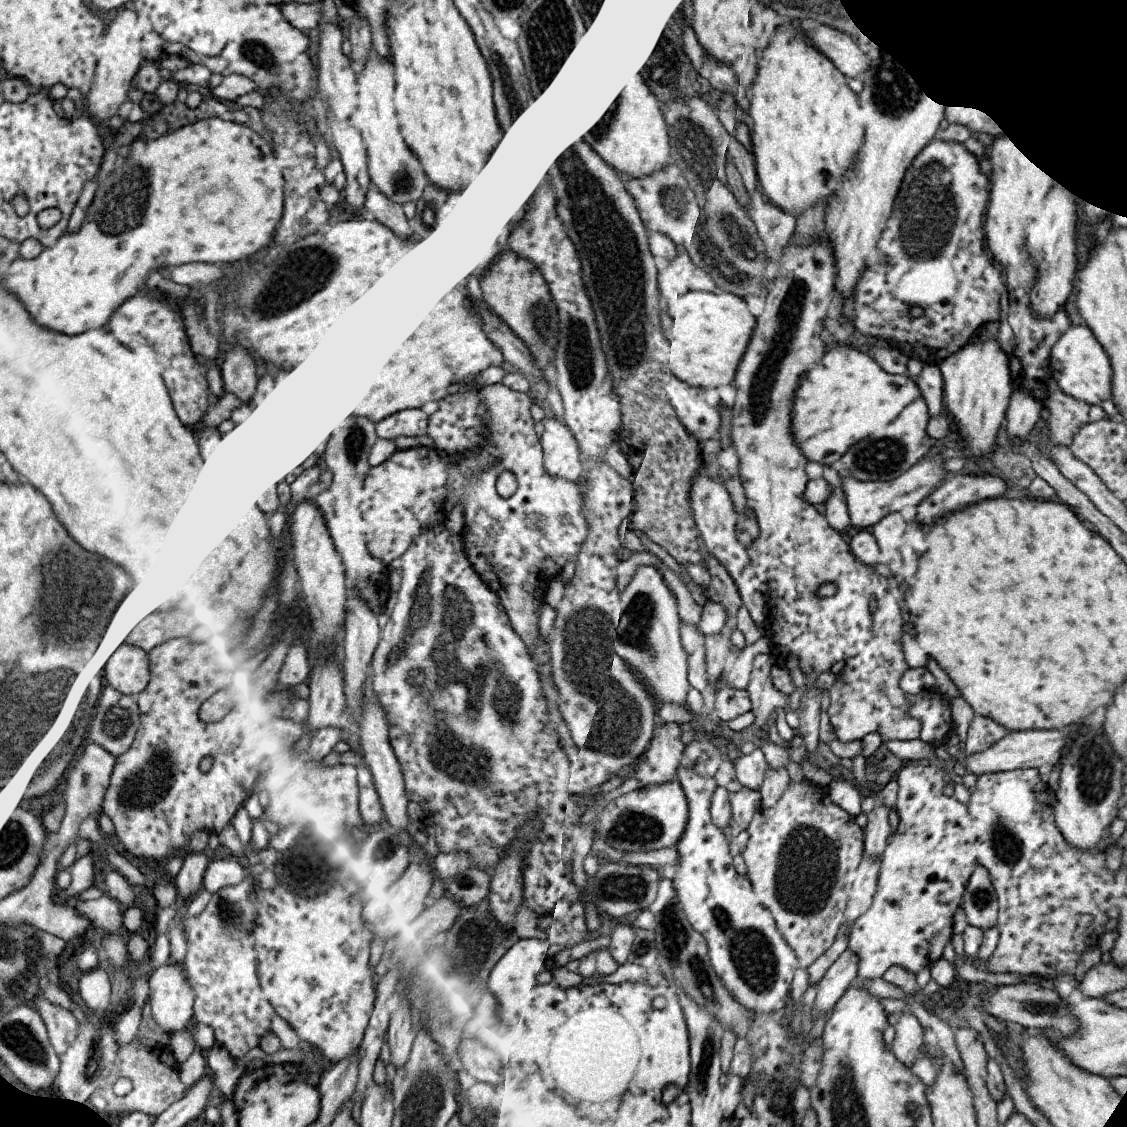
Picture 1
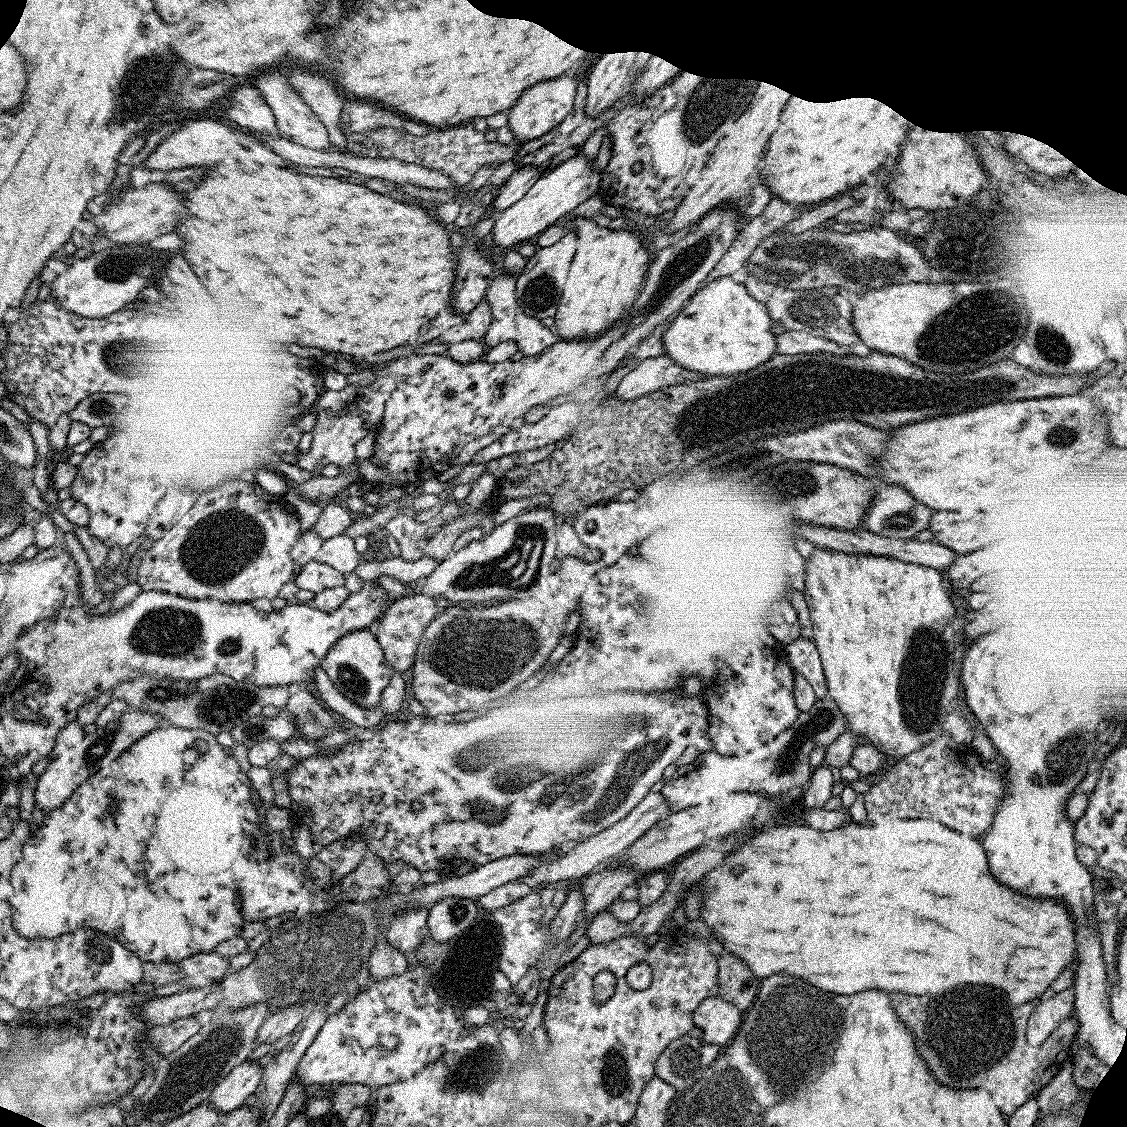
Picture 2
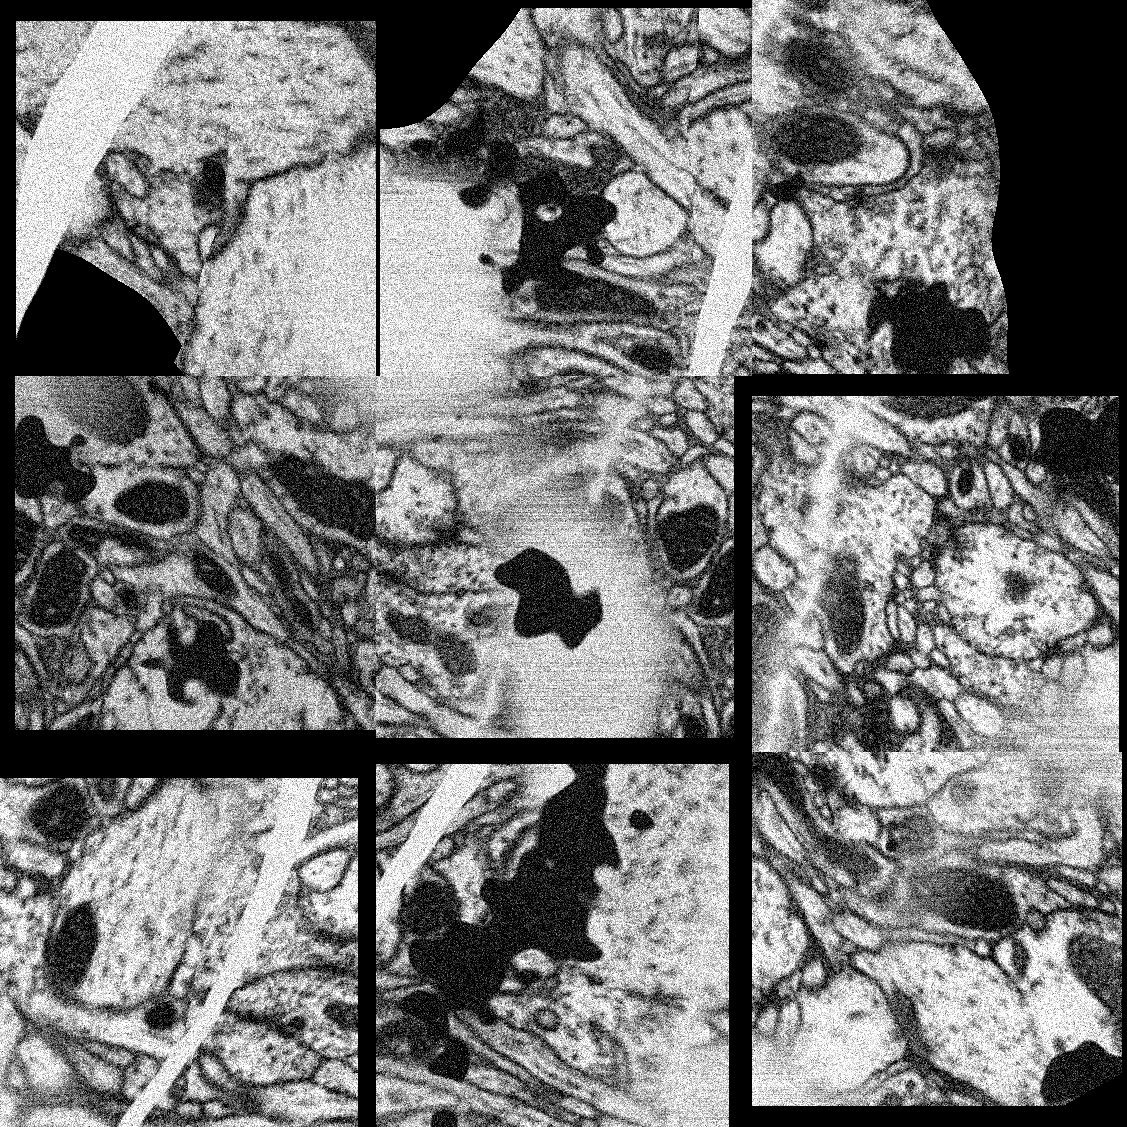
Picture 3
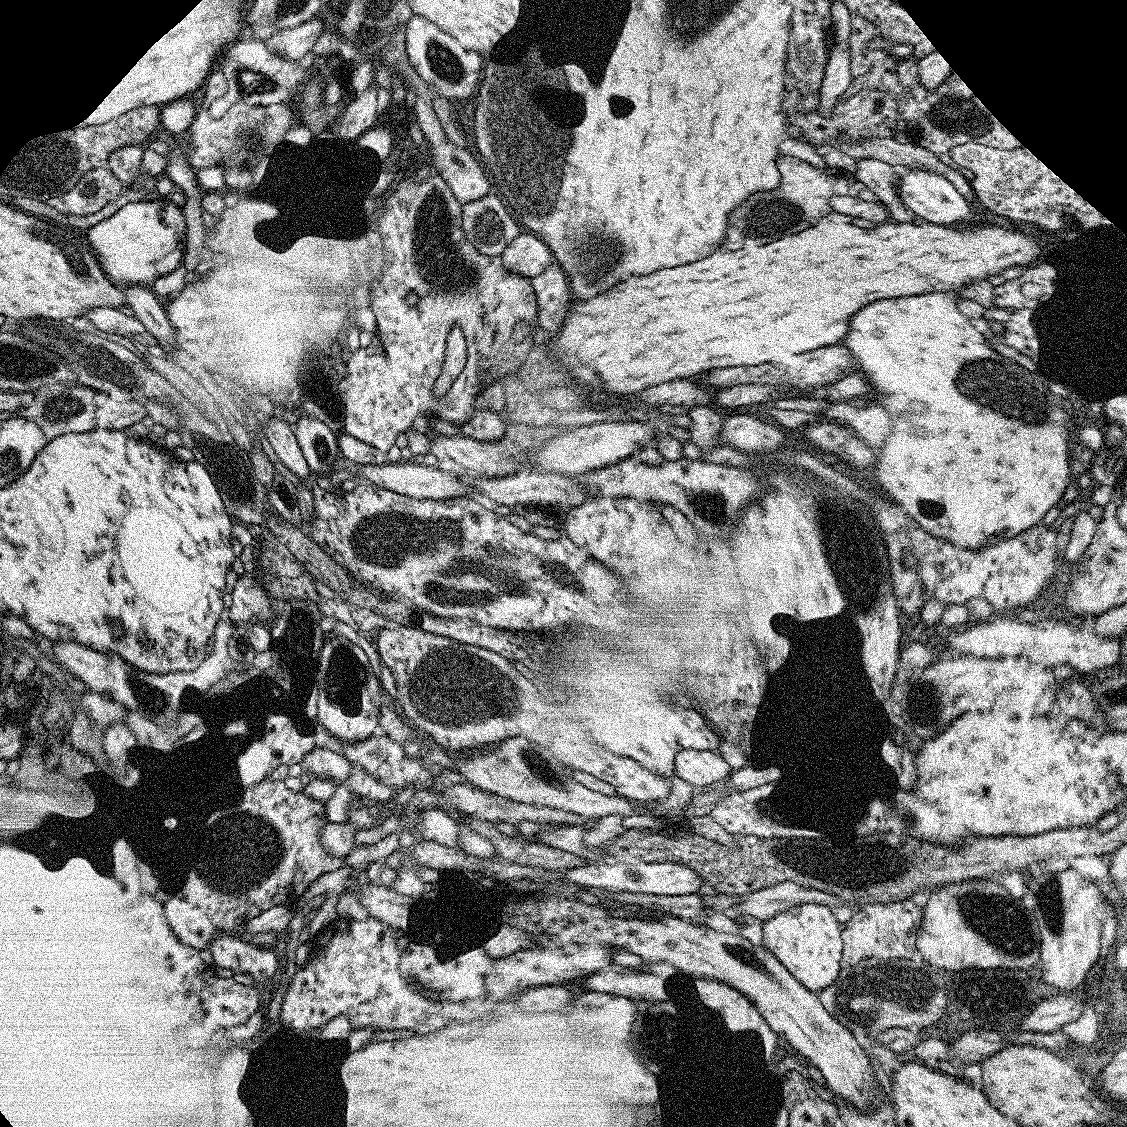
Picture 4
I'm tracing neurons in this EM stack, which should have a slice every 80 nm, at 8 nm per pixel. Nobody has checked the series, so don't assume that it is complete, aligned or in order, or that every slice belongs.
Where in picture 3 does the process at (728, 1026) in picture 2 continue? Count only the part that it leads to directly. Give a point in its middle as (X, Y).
(770, 568)

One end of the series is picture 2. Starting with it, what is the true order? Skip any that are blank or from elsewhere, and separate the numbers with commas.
2, 1, 4, 3

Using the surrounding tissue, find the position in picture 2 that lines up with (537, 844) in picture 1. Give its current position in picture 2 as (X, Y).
(371, 796)

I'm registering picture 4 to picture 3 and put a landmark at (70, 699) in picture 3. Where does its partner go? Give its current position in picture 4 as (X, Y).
(264, 540)

